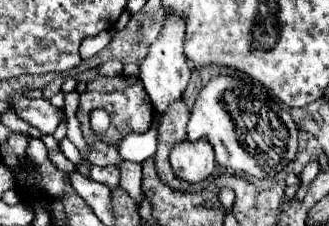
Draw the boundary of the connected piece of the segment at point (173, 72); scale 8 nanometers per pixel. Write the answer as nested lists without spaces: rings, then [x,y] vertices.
[[[170,16],[164,22],[164,28],[162,28],[158,40],[150,46],[148,56],[140,64],[140,80],[142,80],[142,84],[144,84],[144,88],[146,88],[148,96],[150,96],[150,100],[154,104],[154,110],[158,114],[164,114],[172,102],[180,100],[182,92],[188,86],[192,70],[190,70],[190,62],[184,56],[182,44],[184,44],[184,22],[178,20],[176,16]]]

